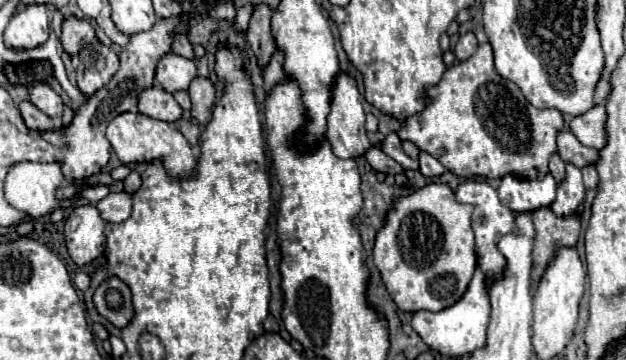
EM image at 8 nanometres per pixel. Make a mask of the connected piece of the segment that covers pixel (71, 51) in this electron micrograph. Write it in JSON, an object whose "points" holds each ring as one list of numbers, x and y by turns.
{"points":[[76,17,64,19,60,41,62,41,64,51,66,51,70,57,78,55,80,49,82,49,84,45,92,43,94,39,96,39,94,27,92,27,88,21,82,21,82,19,76,19]]}

